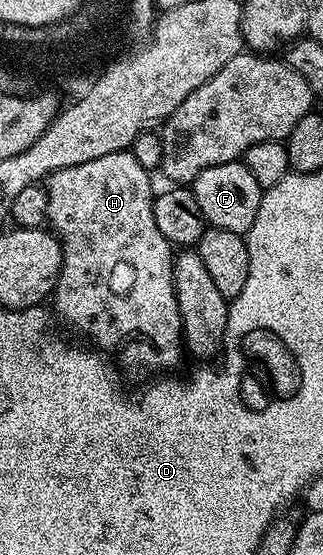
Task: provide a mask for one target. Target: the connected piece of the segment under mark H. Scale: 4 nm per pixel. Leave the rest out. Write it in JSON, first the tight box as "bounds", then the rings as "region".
{"bounds":[46,149,184,373],"region":[[[130,149],[108,153],[108,157],[96,157],[96,161],[84,161],[84,165],[72,165],[46,176],[46,223],[62,242],[62,268],[54,286],[52,311],[59,320],[70,323],[72,330],[87,335],[99,352],[109,353],[123,368],[166,373],[184,356],[182,318],[174,288],[176,251],[164,233],[156,229],[156,191],[150,188],[150,179],[151,172],[136,161]]]}

